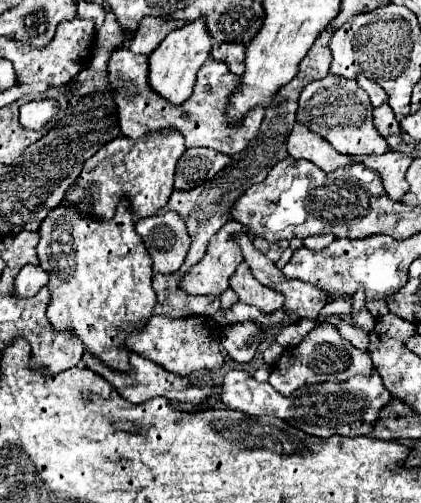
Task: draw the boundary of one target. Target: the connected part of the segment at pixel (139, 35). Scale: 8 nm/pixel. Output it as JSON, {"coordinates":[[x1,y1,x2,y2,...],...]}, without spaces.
{"coordinates":[[143,16,135,36,129,40,129,50,137,54,151,54,167,32,177,30,183,24,185,20,165,20,161,16]]}

